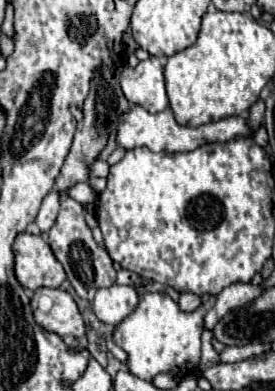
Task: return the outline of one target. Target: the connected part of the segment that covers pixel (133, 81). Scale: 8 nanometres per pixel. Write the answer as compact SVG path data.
M157 57L141 61L137 67L127 67L121 73L121 89L131 105L141 105L149 113L169 107L163 65Z

